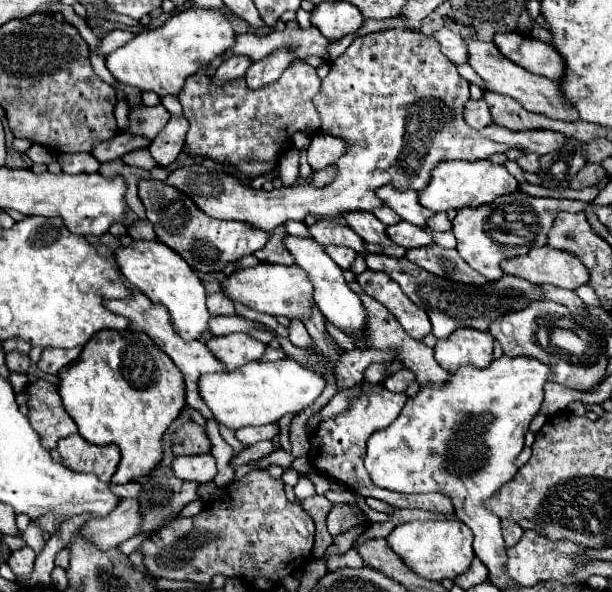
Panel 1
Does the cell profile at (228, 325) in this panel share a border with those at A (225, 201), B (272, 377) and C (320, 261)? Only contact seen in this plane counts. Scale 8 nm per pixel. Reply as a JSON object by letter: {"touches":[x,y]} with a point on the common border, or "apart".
{"A":"apart","B":"apart","C":"apart"}

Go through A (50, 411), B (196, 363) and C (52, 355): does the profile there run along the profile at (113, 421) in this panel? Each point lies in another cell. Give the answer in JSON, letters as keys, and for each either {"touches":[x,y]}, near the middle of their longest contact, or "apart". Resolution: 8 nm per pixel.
{"A":{"touches":[65,409]},"B":{"touches":[166,355]},"C":{"touches":[73,361]}}

